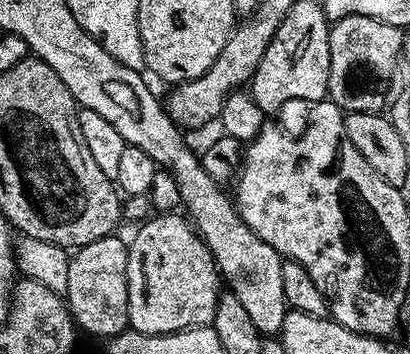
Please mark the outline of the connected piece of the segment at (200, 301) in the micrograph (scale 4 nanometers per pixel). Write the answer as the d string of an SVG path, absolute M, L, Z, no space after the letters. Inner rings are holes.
M161 212L156 216L140 223L141 228L128 243L129 255L127 256L127 310L129 312L129 325L139 334L174 334L180 330L192 330L195 326L208 326L215 316L215 308L223 293L223 279L217 273L217 265L204 239L197 230L184 217L180 218L177 212Z

